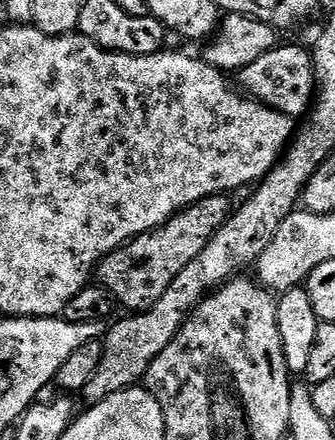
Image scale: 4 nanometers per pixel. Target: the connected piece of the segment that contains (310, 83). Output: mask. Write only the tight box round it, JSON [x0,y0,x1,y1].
[238,43,317,119]

